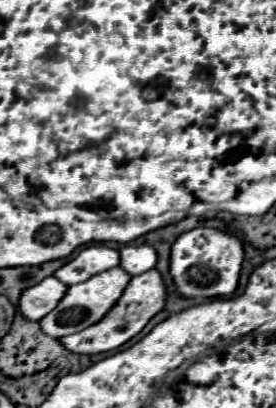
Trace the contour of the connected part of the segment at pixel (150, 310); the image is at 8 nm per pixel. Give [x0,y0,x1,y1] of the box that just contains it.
[58,269,166,355]

